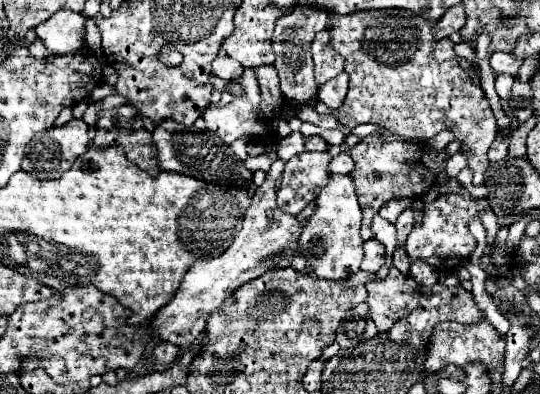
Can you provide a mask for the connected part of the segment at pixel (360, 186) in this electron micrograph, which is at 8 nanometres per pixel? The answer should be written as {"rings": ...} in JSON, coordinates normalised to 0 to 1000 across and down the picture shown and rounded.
{"rings":[[[713,335],[717,355],[702,345],[676,345],[661,371],[650,376],[650,401],[657,406],[657,426],[650,431],[650,452],[661,482],[665,523],[672,533],[672,574],[669,604],[683,609],[687,594],[687,558],[702,538],[702,528],[728,503],[780,503],[809,457],[813,431],[824,426],[824,386],[802,386],[783,365],[757,365]]]}

